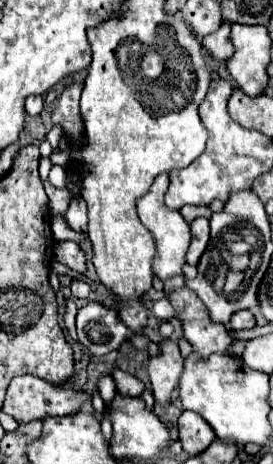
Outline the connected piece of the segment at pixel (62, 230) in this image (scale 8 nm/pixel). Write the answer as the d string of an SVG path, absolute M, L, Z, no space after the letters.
M53 214L51 219L51 233L56 242L70 240L79 244L87 237L87 234L79 233L69 228L67 222L65 222L65 218L61 214Z

